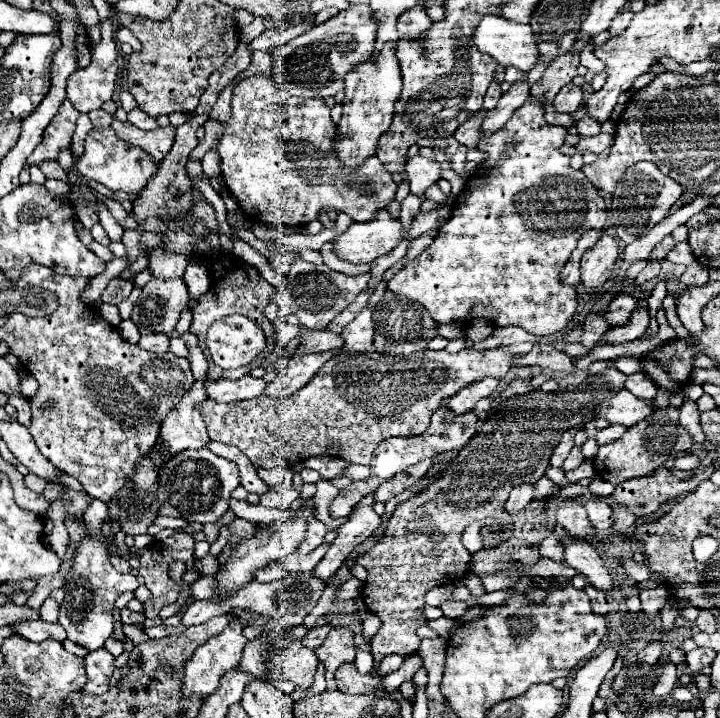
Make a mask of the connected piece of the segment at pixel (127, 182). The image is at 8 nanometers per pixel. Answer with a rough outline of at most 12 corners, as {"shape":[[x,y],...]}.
{"shape":[[112,128],[88,132],[78,170],[132,198],[158,172]]}

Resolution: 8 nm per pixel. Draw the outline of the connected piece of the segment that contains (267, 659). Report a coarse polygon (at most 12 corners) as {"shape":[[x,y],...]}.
{"shape":[[262,632],[244,646],[240,670],[264,680],[314,682],[314,650],[292,642],[278,656],[284,634]]}

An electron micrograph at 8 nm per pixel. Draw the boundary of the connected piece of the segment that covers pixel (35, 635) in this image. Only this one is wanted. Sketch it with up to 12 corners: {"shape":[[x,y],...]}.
{"shape":[[22,621],[12,630],[32,642],[60,642],[66,632],[58,622]]}

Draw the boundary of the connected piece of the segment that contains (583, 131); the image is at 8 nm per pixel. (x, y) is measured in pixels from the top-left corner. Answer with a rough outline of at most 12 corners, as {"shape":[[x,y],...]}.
{"shape":[[584,116],[578,120],[580,136],[600,134],[600,122]]}

